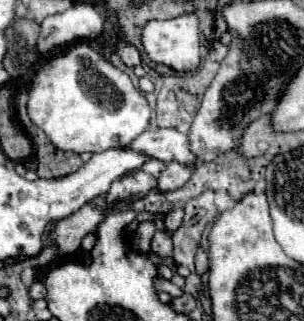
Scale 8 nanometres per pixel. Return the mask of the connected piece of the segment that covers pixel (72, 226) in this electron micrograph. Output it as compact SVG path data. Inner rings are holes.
M97 197L91 203L83 205L73 215L65 217L55 225L55 241L61 253L75 253L81 245L81 239L87 233L93 233L101 223L101 213L107 209L105 197Z

